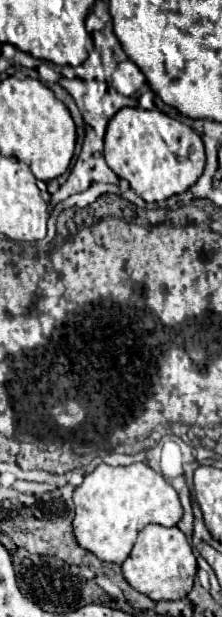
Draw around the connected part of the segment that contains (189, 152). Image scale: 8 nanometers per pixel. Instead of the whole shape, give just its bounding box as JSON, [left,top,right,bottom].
[104,107,206,203]

